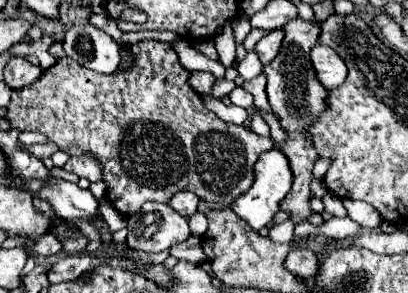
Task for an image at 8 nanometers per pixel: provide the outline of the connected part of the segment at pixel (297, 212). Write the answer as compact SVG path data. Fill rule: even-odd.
M296 17L296 21L290 21L288 25L284 25L284 33L286 35L284 35L280 53L276 55L276 59L272 63L264 65L264 75L268 81L266 93L270 99L272 111L276 113L282 129L286 131L286 143L282 147L282 153L288 157L292 173L294 173L294 185L292 185L292 191L282 201L282 209L288 209L292 213L294 223L300 223L300 221L306 221L308 215L312 213L310 181L312 181L312 167L318 159L316 151L310 145L310 139L306 137L306 129L326 109L328 91L316 79L316 73L310 63L310 49L318 43L320 27L312 21L304 21L304 19Z

